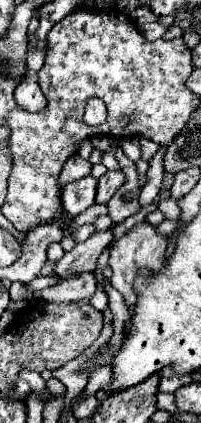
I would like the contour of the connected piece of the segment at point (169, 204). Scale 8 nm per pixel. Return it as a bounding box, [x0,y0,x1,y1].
[158,199,180,219]

